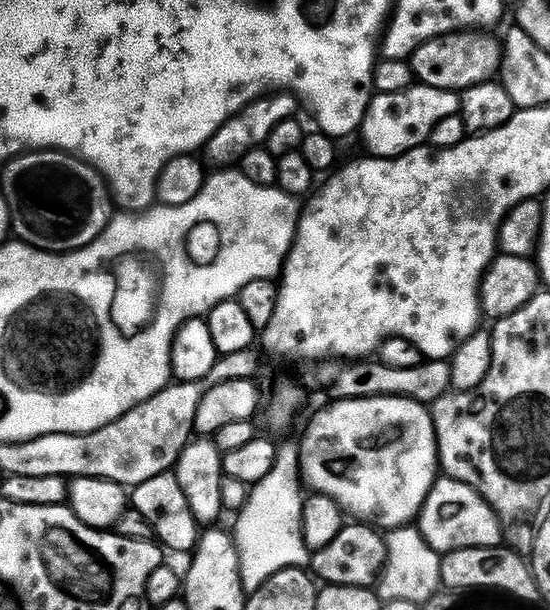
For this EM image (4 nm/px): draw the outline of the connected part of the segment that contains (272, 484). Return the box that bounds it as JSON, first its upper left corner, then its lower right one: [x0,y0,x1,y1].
[232,457,312,593]

